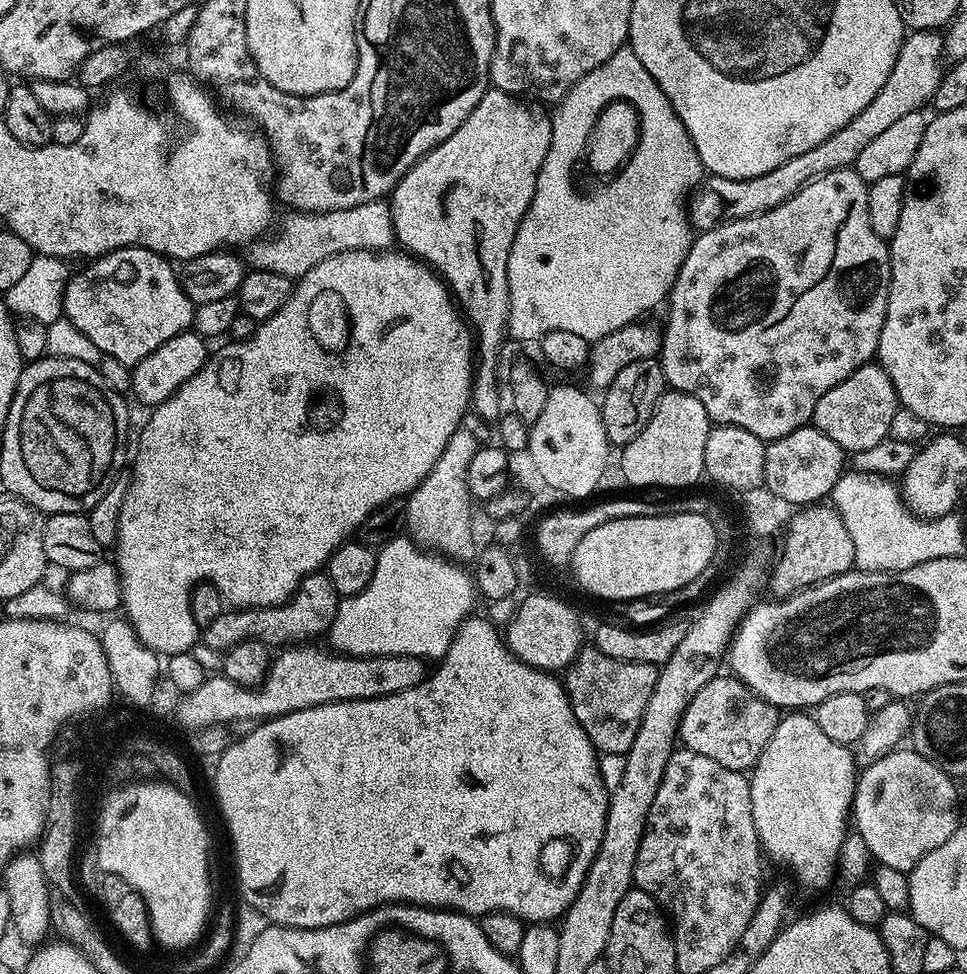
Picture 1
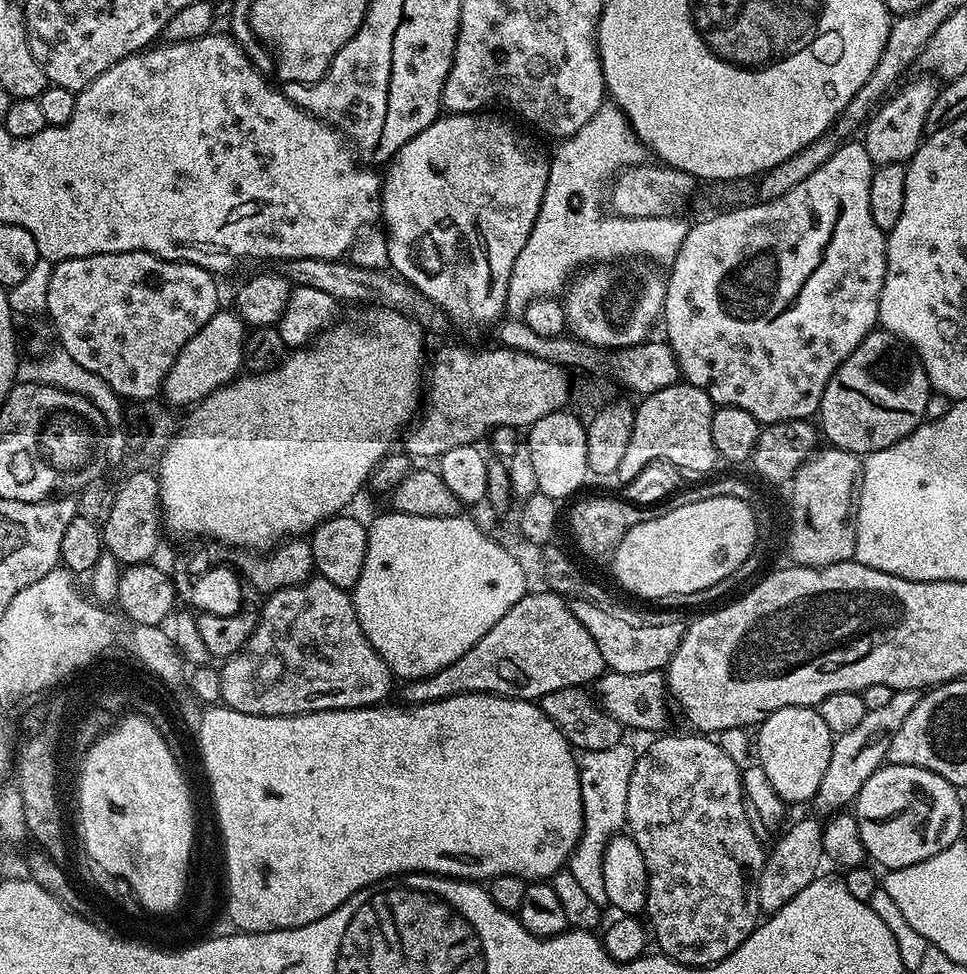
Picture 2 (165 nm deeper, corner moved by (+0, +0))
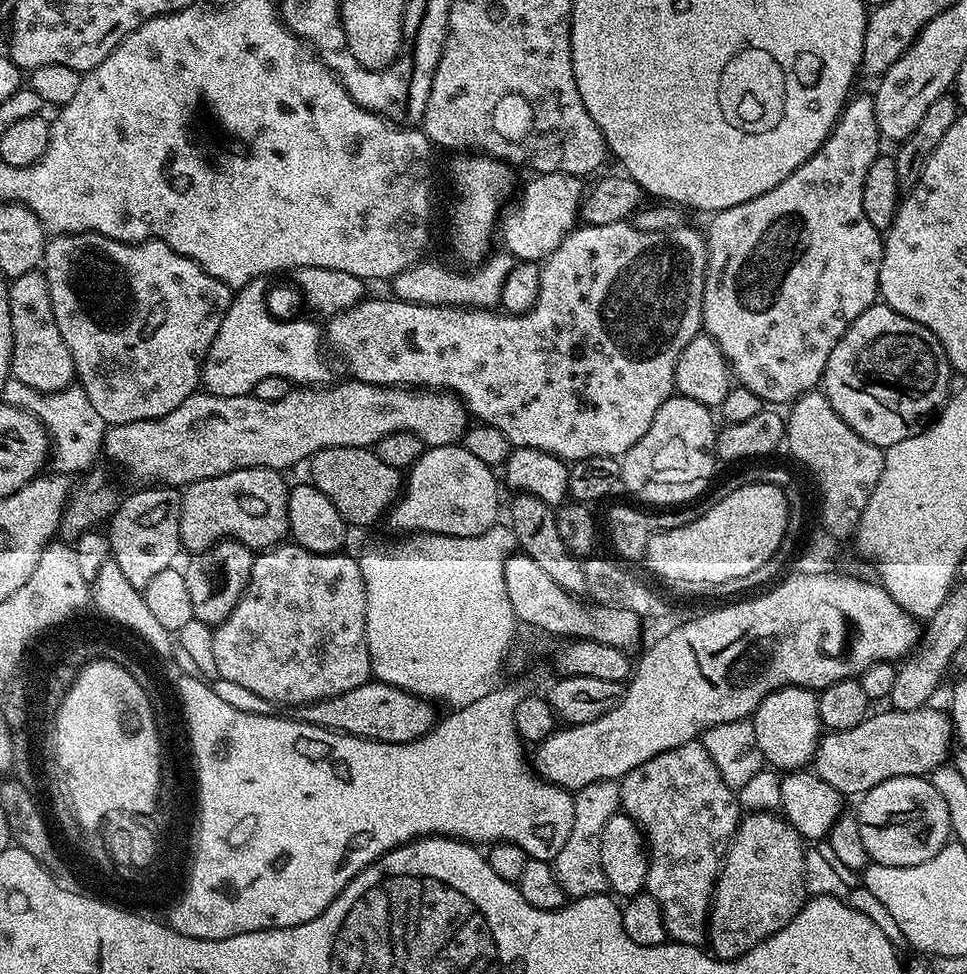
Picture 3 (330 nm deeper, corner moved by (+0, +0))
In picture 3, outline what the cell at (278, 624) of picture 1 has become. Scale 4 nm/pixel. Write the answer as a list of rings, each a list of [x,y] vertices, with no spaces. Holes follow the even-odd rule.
[[[239,468],[230,474],[222,474],[218,478],[206,478],[202,482],[194,482],[187,485],[183,489],[180,497],[180,542],[185,549],[200,548],[199,550],[207,550],[221,540],[227,538],[229,540],[237,540],[253,550],[267,550],[276,547],[277,544],[285,543],[286,537],[289,535],[288,530],[288,494],[290,491],[289,481],[284,481],[279,471],[275,468]]]

